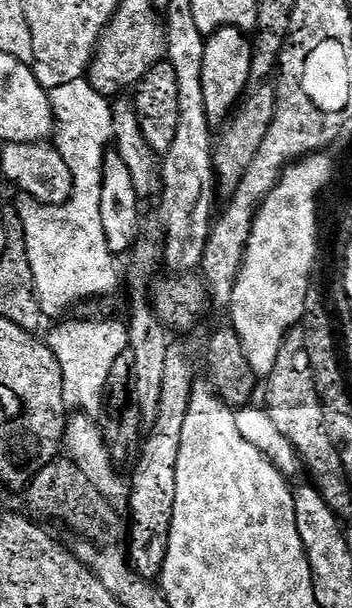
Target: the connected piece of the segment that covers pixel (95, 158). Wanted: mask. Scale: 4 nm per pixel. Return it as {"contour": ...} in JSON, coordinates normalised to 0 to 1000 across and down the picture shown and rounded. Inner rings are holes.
{"contour":[[[233,128],[216,132],[213,135],[190,135],[179,141],[148,146],[145,164],[156,173],[156,191],[165,199],[170,199],[168,211],[176,211],[185,219],[173,224],[173,232],[168,232],[170,242],[176,245],[193,247],[193,243],[207,243],[199,250],[190,250],[190,262],[196,266],[196,278],[207,286],[210,296],[210,316],[207,324],[199,326],[185,336],[168,336],[165,340],[173,349],[105,349],[105,355],[94,355],[94,362],[82,362],[82,340],[94,336],[77,336],[65,326],[45,331],[45,339],[54,345],[54,352],[63,354],[65,370],[74,372],[74,401],[77,401],[77,418],[85,424],[85,439],[97,446],[99,470],[105,472],[105,487],[116,493],[119,510],[128,512],[134,518],[145,523],[159,521],[159,513],[185,513],[193,510],[205,500],[219,500],[227,493],[264,493],[273,487],[310,487],[332,474],[332,434],[327,419],[318,411],[307,408],[307,388],[298,383],[293,352],[295,345],[287,342],[287,327],[293,326],[298,311],[298,296],[304,288],[304,276],[287,271],[287,262],[298,257],[298,242],[313,240],[315,232],[324,229],[321,220],[321,174],[318,169],[301,160],[284,158],[253,138],[250,130]]]}

